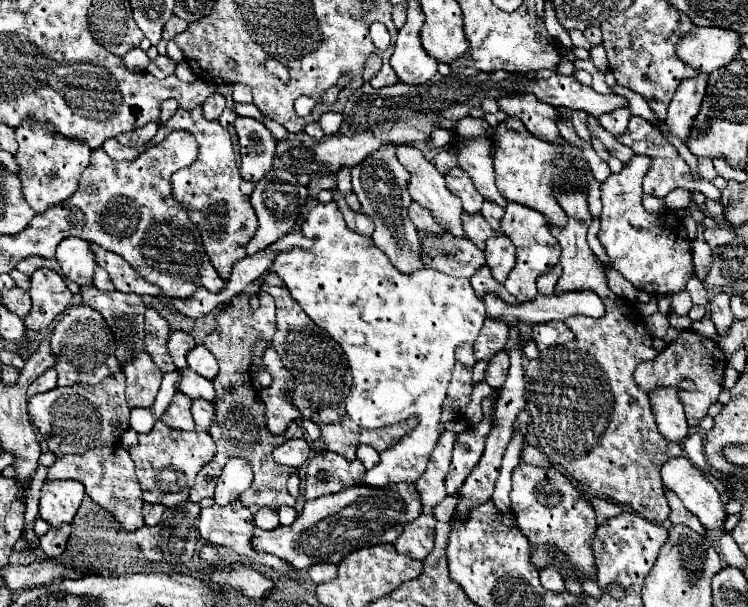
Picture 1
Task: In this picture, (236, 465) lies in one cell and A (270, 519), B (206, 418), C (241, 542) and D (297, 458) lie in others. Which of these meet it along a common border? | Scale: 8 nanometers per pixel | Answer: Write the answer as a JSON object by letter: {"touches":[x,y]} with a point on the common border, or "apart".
{"A":"apart","B":"apart","C":{"touches":[226,505]},"D":"apart"}

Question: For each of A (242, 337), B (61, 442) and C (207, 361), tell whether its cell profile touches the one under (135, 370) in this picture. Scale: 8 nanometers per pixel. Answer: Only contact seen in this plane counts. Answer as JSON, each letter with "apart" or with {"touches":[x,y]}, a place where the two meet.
{"A":"apart","B":{"touches":[125,389]},"C":"apart"}

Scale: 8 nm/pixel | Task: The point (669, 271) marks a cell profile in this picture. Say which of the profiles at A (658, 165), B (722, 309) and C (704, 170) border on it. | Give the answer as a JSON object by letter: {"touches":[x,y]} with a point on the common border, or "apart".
{"A":{"touches":[646,170]},"B":"apart","C":"apart"}

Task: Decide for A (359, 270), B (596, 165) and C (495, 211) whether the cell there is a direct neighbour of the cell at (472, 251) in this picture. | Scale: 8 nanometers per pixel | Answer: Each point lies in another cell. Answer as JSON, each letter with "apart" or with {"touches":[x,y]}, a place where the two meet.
{"A":{"touches":[446,273]},"B":"apart","C":"apart"}

